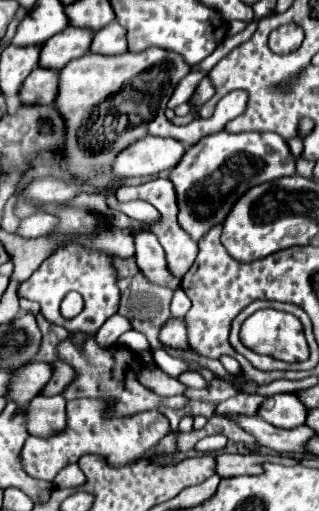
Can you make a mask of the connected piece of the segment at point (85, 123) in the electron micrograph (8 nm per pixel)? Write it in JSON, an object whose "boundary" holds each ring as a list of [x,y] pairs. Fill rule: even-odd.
{"boundary":[[[147,48],[143,52],[125,52],[119,56],[89,52],[71,60],[65,68],[61,68],[57,94],[57,108],[63,118],[67,118],[67,146],[61,164],[75,168],[77,176],[101,174],[101,168],[107,168],[117,152],[143,138],[145,134],[169,136],[187,146],[193,146],[207,134],[223,130],[227,122],[245,110],[247,93],[235,90],[217,103],[211,118],[199,117],[187,126],[175,126],[169,122],[165,118],[165,106],[175,90],[175,84],[179,84],[179,80],[189,72],[191,66],[183,60],[183,56],[177,52],[167,52],[165,48]],[[131,84],[141,84],[141,92],[133,92],[139,90],[139,86],[133,88]]]}

